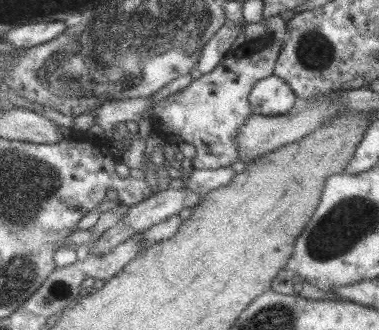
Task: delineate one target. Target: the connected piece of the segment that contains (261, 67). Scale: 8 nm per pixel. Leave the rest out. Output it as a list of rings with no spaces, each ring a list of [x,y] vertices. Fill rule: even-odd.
[[[265,35],[258,40],[245,42],[236,51],[228,53],[209,72],[195,74],[194,79],[183,90],[178,90],[175,94],[170,94],[152,104],[151,131],[164,142],[191,144],[196,150],[192,168],[215,170],[219,167],[229,167],[238,160],[238,144],[235,140],[237,129],[252,113],[248,101],[249,91],[258,80],[273,75],[274,64],[282,45],[282,42]]]

